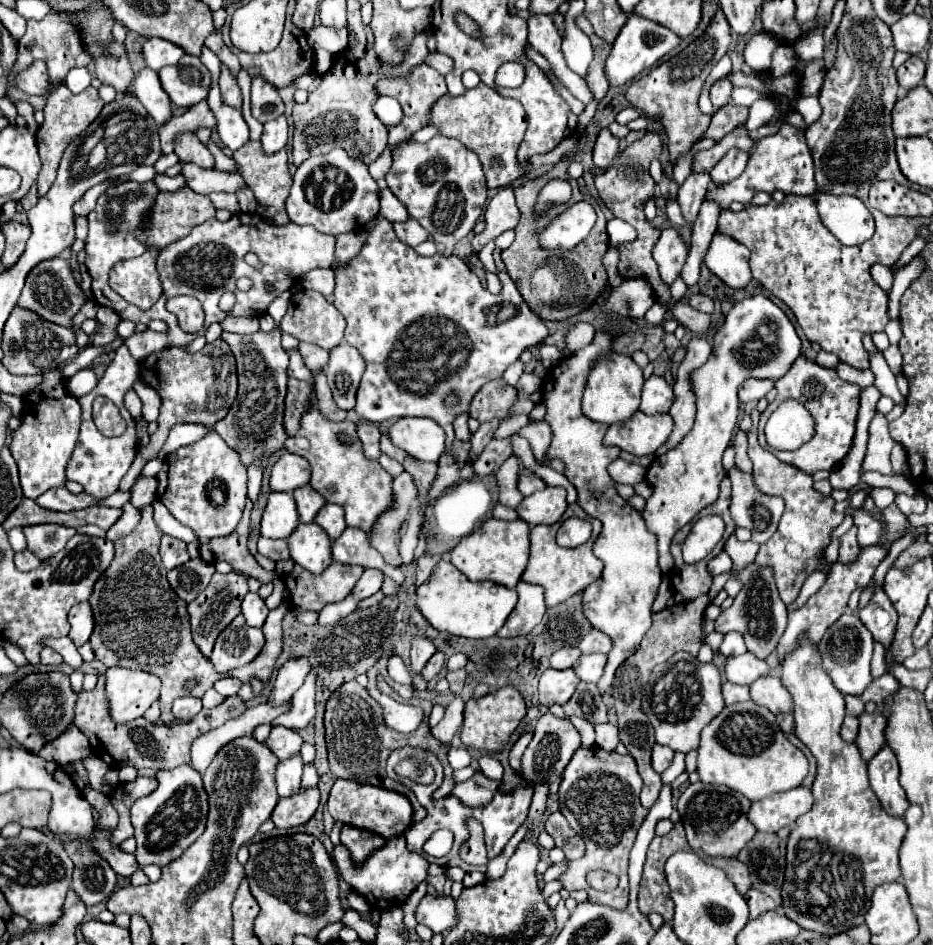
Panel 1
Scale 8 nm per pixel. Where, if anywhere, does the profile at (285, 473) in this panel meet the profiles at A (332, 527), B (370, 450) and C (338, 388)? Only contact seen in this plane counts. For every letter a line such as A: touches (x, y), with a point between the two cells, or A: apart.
A: apart
B: apart
C: apart

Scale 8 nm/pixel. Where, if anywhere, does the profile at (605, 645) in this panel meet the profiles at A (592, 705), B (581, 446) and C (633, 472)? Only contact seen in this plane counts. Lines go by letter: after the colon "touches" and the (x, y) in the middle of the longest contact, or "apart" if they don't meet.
A: apart
B: touches (607, 636)
C: apart

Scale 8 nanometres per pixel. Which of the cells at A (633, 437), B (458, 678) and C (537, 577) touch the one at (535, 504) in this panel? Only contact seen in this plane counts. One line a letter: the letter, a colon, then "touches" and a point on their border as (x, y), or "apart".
A: apart
B: apart
C: touches (545, 524)

